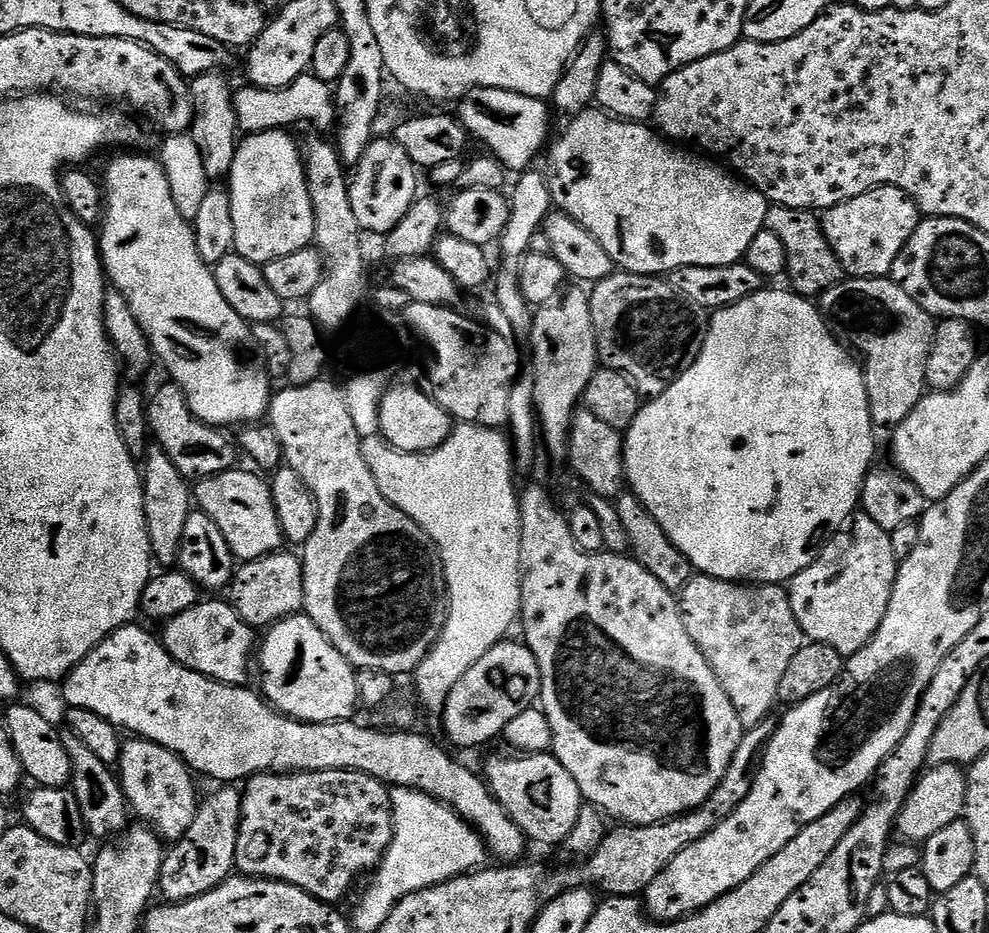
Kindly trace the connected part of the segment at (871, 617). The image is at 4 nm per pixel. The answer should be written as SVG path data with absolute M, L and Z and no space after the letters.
M857 511L850 527L835 533L819 549L813 564L798 573L787 585L786 591L794 610L794 618L798 618L798 626L805 637L814 644L834 646L834 650L838 650L838 654L845 658L866 647L872 641L872 635L878 630L882 618L886 618L897 567L892 534L882 530L882 526L878 526L878 522L871 520L864 511Z

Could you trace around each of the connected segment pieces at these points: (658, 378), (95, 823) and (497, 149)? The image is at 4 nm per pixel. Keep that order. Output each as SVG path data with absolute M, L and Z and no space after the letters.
M613 270L609 276L591 285L588 302L592 311L599 363L628 377L641 397L660 396L698 358L704 345L705 325L700 324L697 309L667 279L660 276L640 276L637 272Z
M67 730L61 731L62 746L66 746L66 754L70 754L70 766L72 767L71 790L74 798L78 798L78 807L82 810L82 818L89 833L98 839L107 841L117 834L123 833L129 827L130 809L128 800L124 797L124 791L120 785L117 773L102 758L97 758L78 734Z
M477 88L459 101L458 118L473 141L481 140L505 169L519 174L533 167L532 159L548 140L548 108L544 100L497 88Z

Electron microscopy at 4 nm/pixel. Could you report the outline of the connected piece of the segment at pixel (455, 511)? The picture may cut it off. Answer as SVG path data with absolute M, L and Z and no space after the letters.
M457 423L453 427L452 433L437 448L429 452L400 452L381 439L379 435L361 439L360 445L362 454L366 458L366 466L370 466L370 474L374 474L374 482L378 482L378 490L382 490L382 494L390 503L398 506L398 510L402 510L407 516L414 518L414 522L418 522L418 526L422 526L422 530L426 530L426 534L435 542L436 549L440 551L440 561L444 563L444 581L448 584L448 617L444 623L442 634L436 640L436 645L428 651L426 658L416 667L414 673L414 679L416 679L414 691L419 703L423 707L425 704L430 711L439 713L443 709L450 690L454 690L454 686L458 686L458 678L462 678L462 674L466 674L466 670L470 670L470 666L474 666L474 662L478 662L478 658L482 658L482 654L486 654L486 650L490 650L495 644L505 639L509 635L508 627L515 620L517 623L520 616L520 578L522 575L520 570L520 498L518 484L512 481L514 464L510 459L510 440L503 431L494 428Z

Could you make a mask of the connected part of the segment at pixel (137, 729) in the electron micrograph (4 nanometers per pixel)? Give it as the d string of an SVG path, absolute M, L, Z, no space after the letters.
M136 622L123 624L118 630L114 630L101 644L94 650L90 650L90 654L86 654L86 658L82 658L82 662L78 662L78 666L74 666L74 670L69 672L62 681L65 700L69 708L81 708L82 710L90 710L90 714L98 714L98 718L106 718L106 722L113 724L115 728L123 730L125 733L131 734L136 738L152 740L158 746L166 746L166 750L176 753L193 773L199 774L201 777L209 776L212 780L220 780L221 785L232 786L237 782L247 782L251 776L257 776L259 772L321 772L322 770L346 770L347 772L365 772L368 776L381 780L383 784L387 784L392 788L413 788L419 792L424 792L428 796L432 796L435 800L441 800L460 815L467 824L472 825L480 834L481 840L484 841L487 851L497 856L500 862L516 862L520 855L524 852L524 844L526 845L526 837L523 830L517 826L513 820L508 817L508 811L497 802L492 791L483 775L471 772L468 768L463 768L454 757L448 752L443 752L434 741L428 736L419 736L419 731L409 730L407 732L381 732L380 729L371 726L356 724L352 720L339 720L338 722L326 722L325 724L307 724L301 720L295 720L289 716L284 716L281 712L276 711L259 691L251 692L251 687L237 686L234 684L220 684L216 680L211 680L209 676L198 674L194 670L190 670L186 666L182 666L171 656L164 648L163 643L159 639L156 640L144 628L139 628Z

